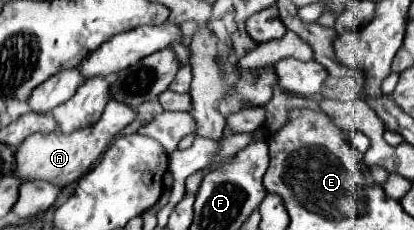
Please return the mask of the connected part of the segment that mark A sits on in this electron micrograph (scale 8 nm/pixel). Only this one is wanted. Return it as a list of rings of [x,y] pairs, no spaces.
[[[110,99],[102,117],[90,127],[82,127],[72,133],[64,133],[60,129],[56,129],[56,133],[34,133],[16,149],[16,175],[22,181],[44,179],[60,187],[70,185],[90,171],[90,167],[98,161],[98,157],[112,143],[112,139],[134,119],[136,119],[136,109],[116,99]]]

